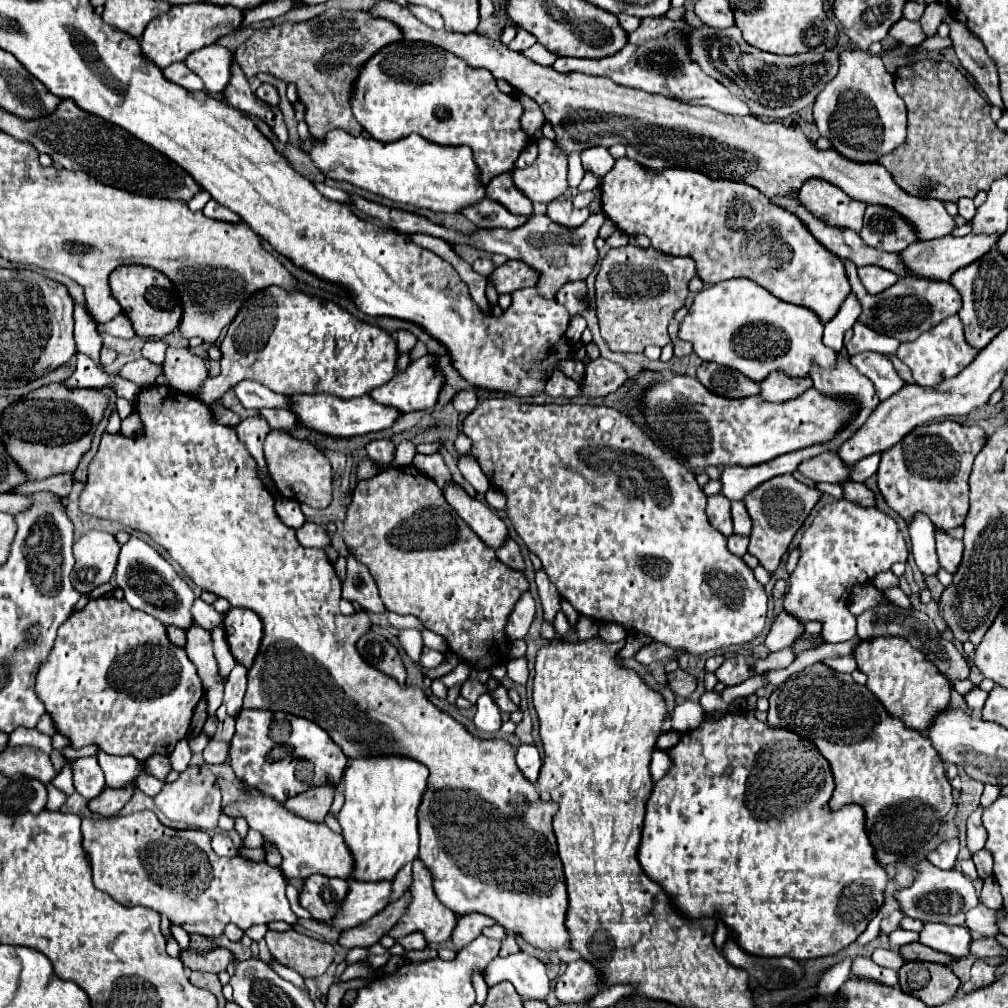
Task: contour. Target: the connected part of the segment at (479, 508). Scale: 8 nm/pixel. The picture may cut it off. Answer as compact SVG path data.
M448 481L444 485L444 497L446 501L456 509L456 513L470 523L470 527L474 529L474 533L490 547L500 547L504 543L504 539L508 537L506 525L502 519L498 519L492 509L478 501L476 497L470 497L456 481Z

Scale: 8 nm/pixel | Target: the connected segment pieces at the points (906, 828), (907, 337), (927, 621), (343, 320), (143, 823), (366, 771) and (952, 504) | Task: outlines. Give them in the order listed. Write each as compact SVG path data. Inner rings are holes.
M814 663L802 673L796 673L786 679L780 687L776 687L768 701L768 725L788 727L798 735L810 739L812 743L816 743L818 751L830 761L836 789L828 803L829 807L840 809L842 805L852 803L864 807L868 817L868 833L876 849L876 857L882 865L894 863L898 859L904 859L906 855L916 853L938 833L944 815L952 807L952 787L944 773L944 763L932 747L932 741L924 733L906 727L902 719L890 715L872 691L868 691L864 685L858 685L848 673L834 671L824 663ZM892 809L898 809L898 827L902 827L898 831L900 835L896 835L896 829L894 835L890 835L892 829L884 829L892 827L892 813L888 815L888 811Z
M850 260L844 261L846 275L850 279L852 291L862 303L862 315L858 321L868 325L870 329L894 337L898 341L914 341L924 331L936 327L940 321L944 321L948 315L956 315L962 307L960 293L956 287L952 287L950 281L928 281L928 279L916 279L916 277L904 277L896 285L888 287L888 291L882 291L880 295L868 295L858 279L856 265Z
M880 603L868 611L864 611L862 615L856 617L858 619L858 635L860 639L874 639L874 637L884 637L884 635L898 635L898 637L904 637L914 649L922 651L924 657L928 661L932 661L936 665L936 669L950 681L950 683L956 683L960 679L968 679L968 663L966 659L958 653L958 649L950 643L950 641L944 641L936 629L936 625L932 623L932 619L916 609L902 609L902 607L896 607L892 603Z
M268 287L264 291L258 291L256 295L252 295L252 299L246 301L244 307L240 307L236 319L228 325L228 333L220 345L220 351L222 373L218 377L208 377L197 395L206 405L216 397L222 397L228 389L244 379L258 381L274 393L284 395L326 393L340 399L352 399L388 383L396 373L394 367L398 359L396 339L384 329L356 319L352 313L332 301L302 291L288 293L282 287Z
M138 811L132 815L94 819L82 817L84 833L84 851L90 855L94 885L108 893L114 901L134 907L150 907L160 915L166 915L172 925L182 927L186 933L198 933L204 937L220 937L228 923L248 929L256 923L286 921L296 925L298 917L290 909L286 899L286 879L278 867L270 867L266 861L250 861L242 855L236 857L218 857L210 847L210 835L204 831L176 831L164 827L152 811Z
M378 755L364 759L350 759L344 773L344 805L338 813L342 825L342 835L354 857L354 875L358 881L382 881L394 879L398 869L414 857L418 857L418 807L422 803L424 791L428 787L430 771L416 759L404 755Z
M956 421L916 427L882 455L878 467L878 487L886 503L904 519L922 511L932 519L934 527L942 531L964 525L968 515L968 479L972 461L984 449L986 441L988 437L980 427L960 425Z

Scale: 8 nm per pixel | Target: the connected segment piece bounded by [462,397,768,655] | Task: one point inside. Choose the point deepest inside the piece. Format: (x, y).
(619, 525)

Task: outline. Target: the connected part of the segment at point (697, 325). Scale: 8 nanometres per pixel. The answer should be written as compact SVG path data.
M730 279L700 291L680 325L680 339L690 341L702 361L732 367L742 375L764 381L772 371L788 377L808 377L812 367L834 369L836 351L822 343L824 323L808 307L786 303L748 279Z

